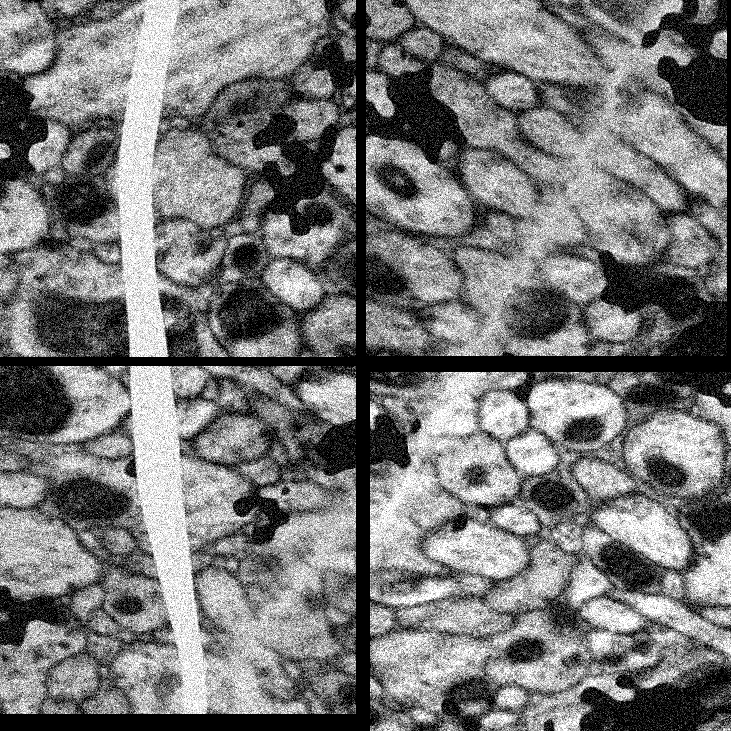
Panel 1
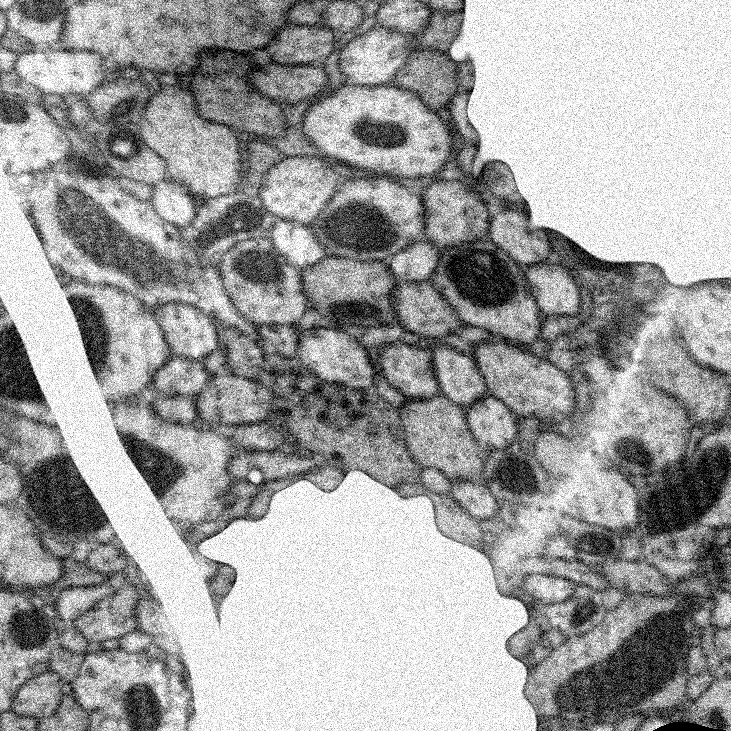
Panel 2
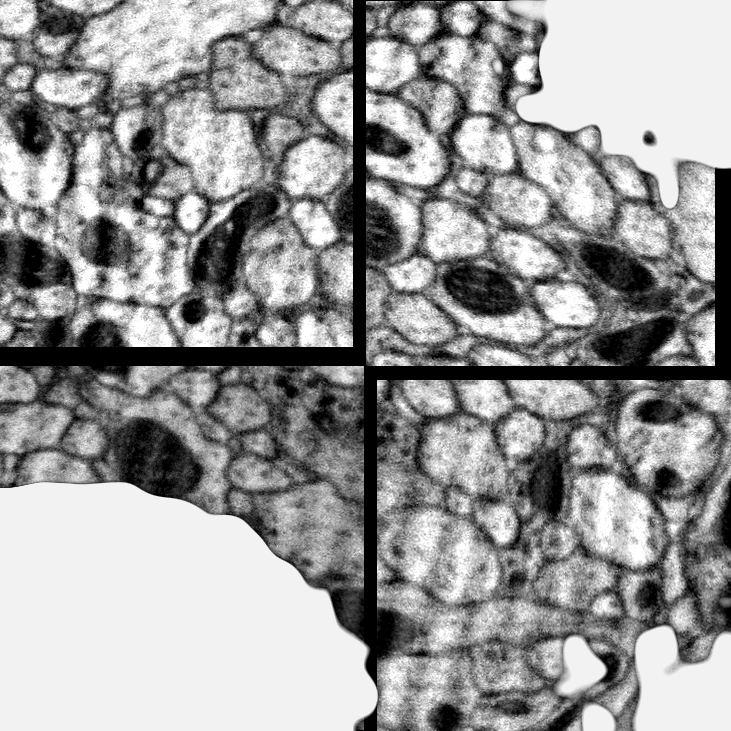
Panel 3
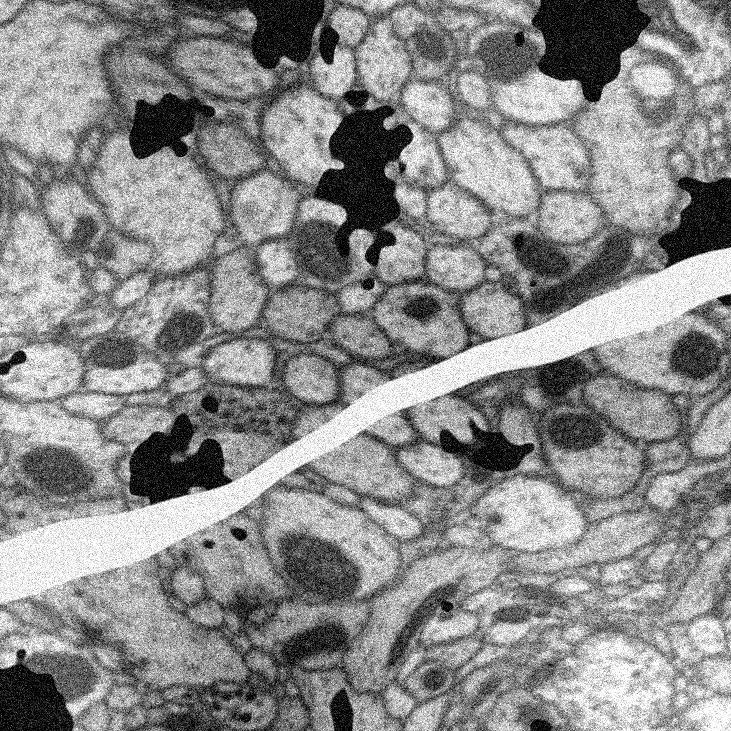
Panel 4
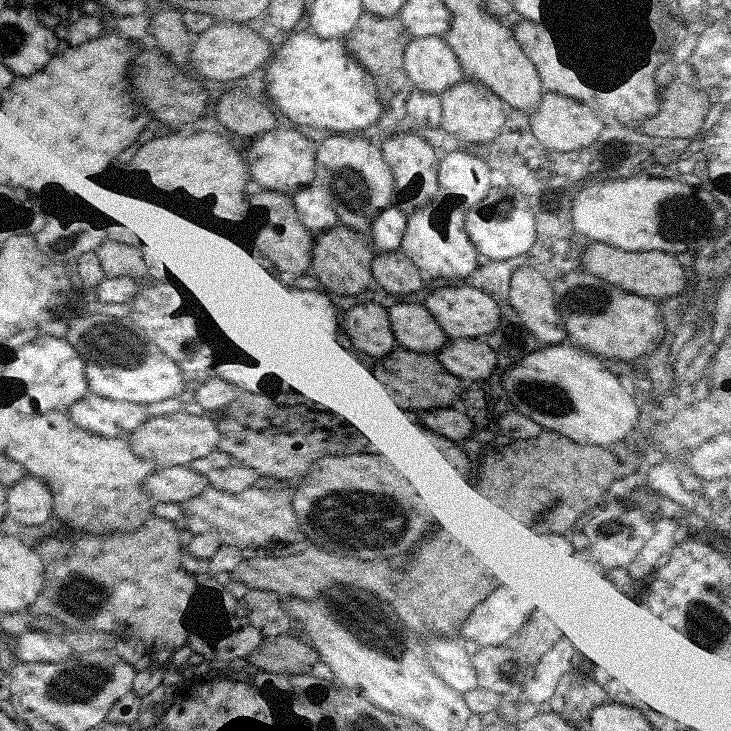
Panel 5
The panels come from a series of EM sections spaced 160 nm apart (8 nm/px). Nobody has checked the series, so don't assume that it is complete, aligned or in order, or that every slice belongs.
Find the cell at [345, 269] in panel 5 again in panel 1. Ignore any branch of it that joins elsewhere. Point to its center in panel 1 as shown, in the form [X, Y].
[373, 339]

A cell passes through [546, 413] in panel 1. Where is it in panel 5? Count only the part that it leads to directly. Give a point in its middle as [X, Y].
[464, 313]

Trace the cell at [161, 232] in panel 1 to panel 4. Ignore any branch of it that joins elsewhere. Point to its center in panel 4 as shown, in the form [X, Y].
[126, 296]

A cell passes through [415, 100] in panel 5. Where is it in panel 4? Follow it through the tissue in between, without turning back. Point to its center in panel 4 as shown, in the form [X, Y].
[414, 202]

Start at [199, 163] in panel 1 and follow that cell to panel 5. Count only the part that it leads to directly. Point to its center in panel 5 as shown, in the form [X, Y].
[192, 179]

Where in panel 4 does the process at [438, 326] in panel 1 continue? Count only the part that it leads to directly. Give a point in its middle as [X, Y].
[358, 298]

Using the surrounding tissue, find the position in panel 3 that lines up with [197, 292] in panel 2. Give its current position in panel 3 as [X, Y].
[222, 290]

